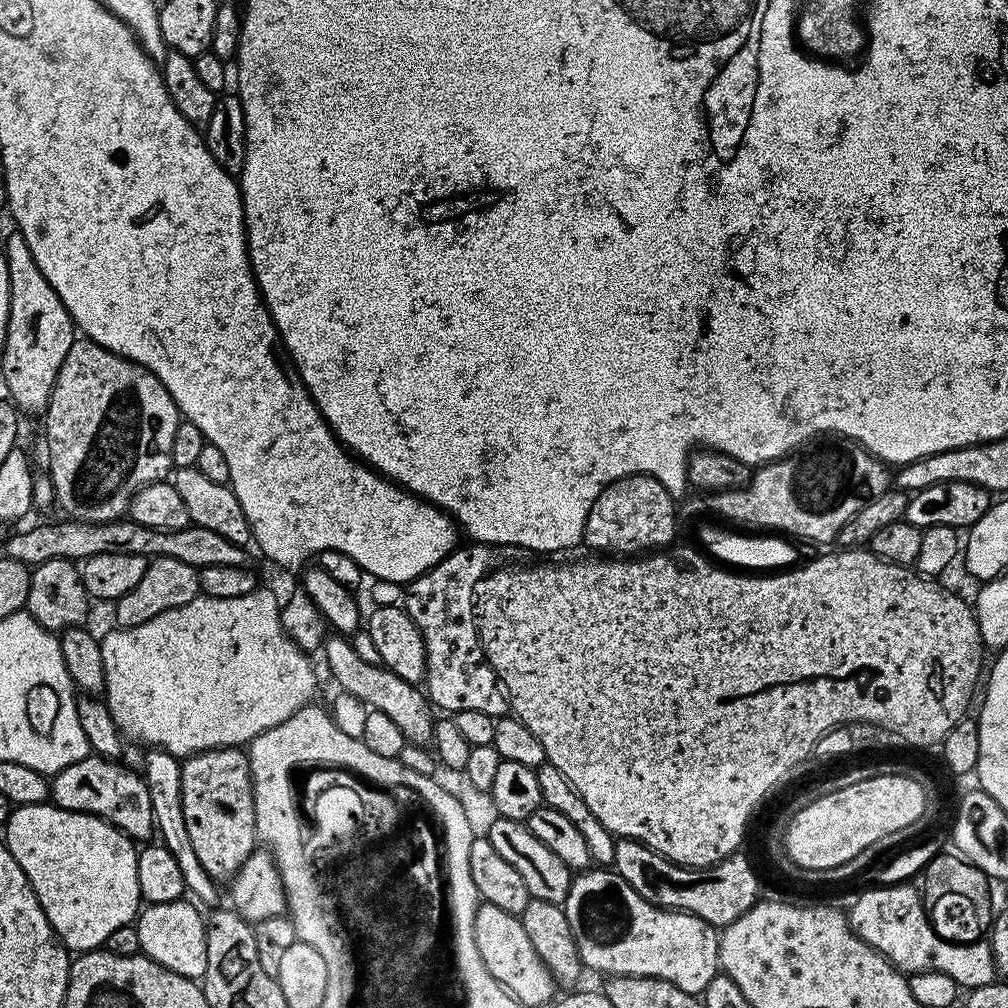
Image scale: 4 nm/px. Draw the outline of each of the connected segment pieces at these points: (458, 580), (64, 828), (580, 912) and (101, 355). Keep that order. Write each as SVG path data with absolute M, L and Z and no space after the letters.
M475 542L467 546L457 547L429 572L423 572L407 585L402 592L402 607L410 614L414 626L418 626L426 646L422 684L429 701L444 714L478 710L499 718L509 715L510 705L496 672L484 659L474 611L476 583L493 567L493 549Z
M51 802L21 804L9 811L8 822L3 825L2 832L2 842L10 854L14 854L14 862L22 866L54 934L69 953L97 951L107 945L114 930L137 919L142 908L138 890L137 845L132 837L106 823L101 816L62 810Z
M615 870L592 871L573 875L562 905L583 967L612 976L658 978L686 990L692 998L703 994L720 968L717 929L688 912L655 908Z
M78 338L70 346L70 354L66 354L66 358L58 370L58 378L52 387L48 406L42 419L44 419L44 436L48 439L46 472L51 476L53 490L56 492L55 503L59 510L61 508L65 512L63 515L69 520L77 520L87 524L105 524L131 509L132 497L135 496L138 489L145 488L147 484L161 483L173 471L170 450L174 447L174 430L178 430L182 417L174 398L170 398L170 390L166 390L166 386L162 386L162 382L158 382L156 375L146 366L133 360L127 360L125 356L114 354L110 350L98 346L98 342L93 340Z

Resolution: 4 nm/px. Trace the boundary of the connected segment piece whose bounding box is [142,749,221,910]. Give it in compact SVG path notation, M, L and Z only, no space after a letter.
M147 749L145 751L142 775L150 792L151 806L155 814L155 829L158 831L161 843L168 848L181 867L185 889L197 896L195 899L208 910L217 909L221 904L220 894L215 886L215 879L198 861L194 846L190 843L190 834L187 833L185 814L182 813L181 798L181 761L160 749Z

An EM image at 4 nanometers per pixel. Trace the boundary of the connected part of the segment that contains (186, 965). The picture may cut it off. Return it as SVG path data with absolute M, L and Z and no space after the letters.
M181 898L165 904L147 905L139 913L134 926L138 930L138 942L143 955L149 956L174 974L200 978L206 970L208 930L205 917L203 915L200 917L201 909L195 903L187 904L186 901L187 899Z

